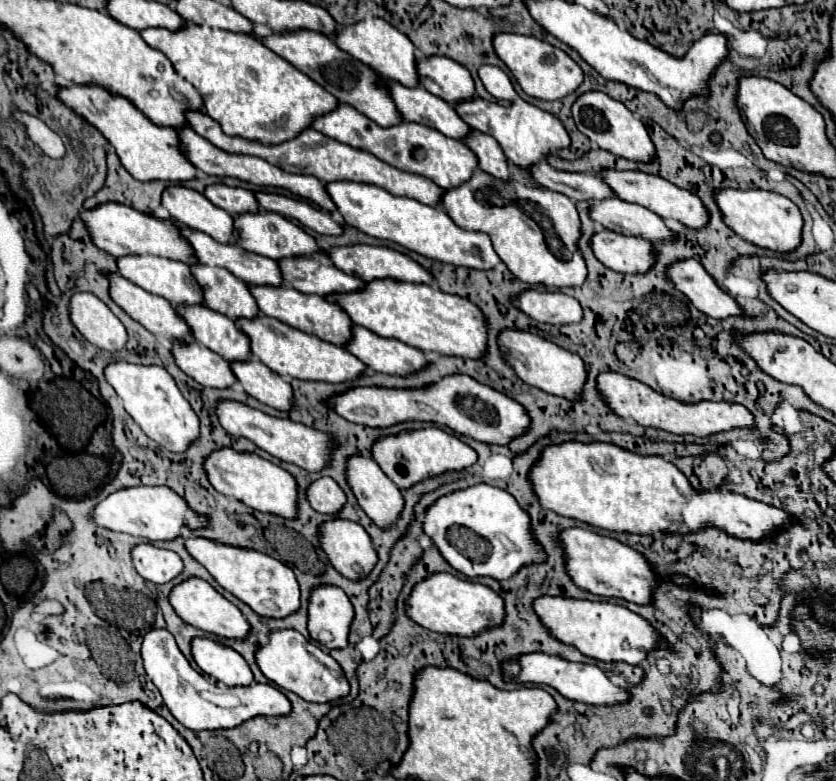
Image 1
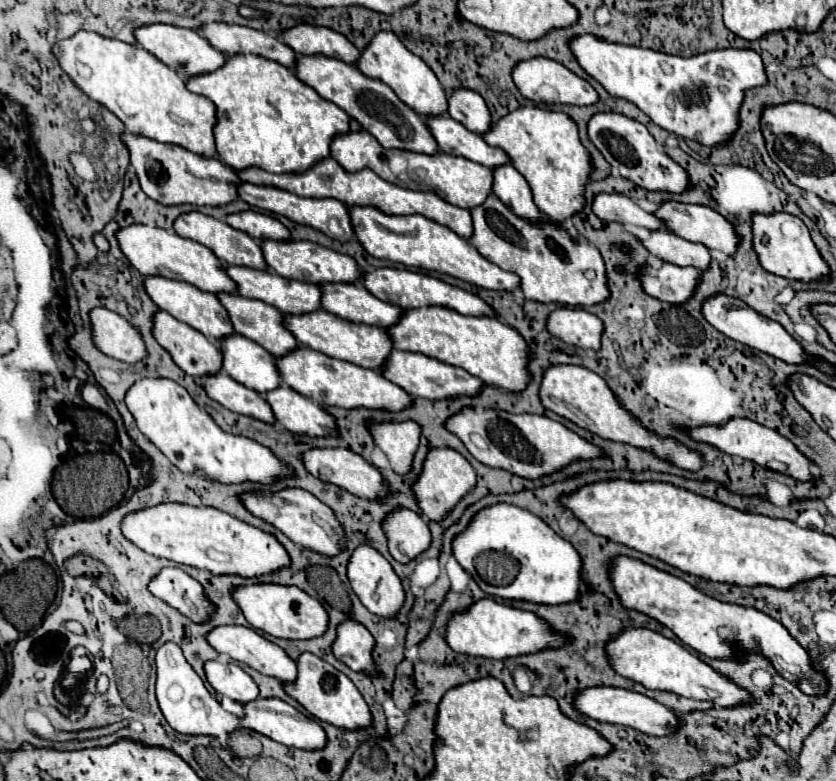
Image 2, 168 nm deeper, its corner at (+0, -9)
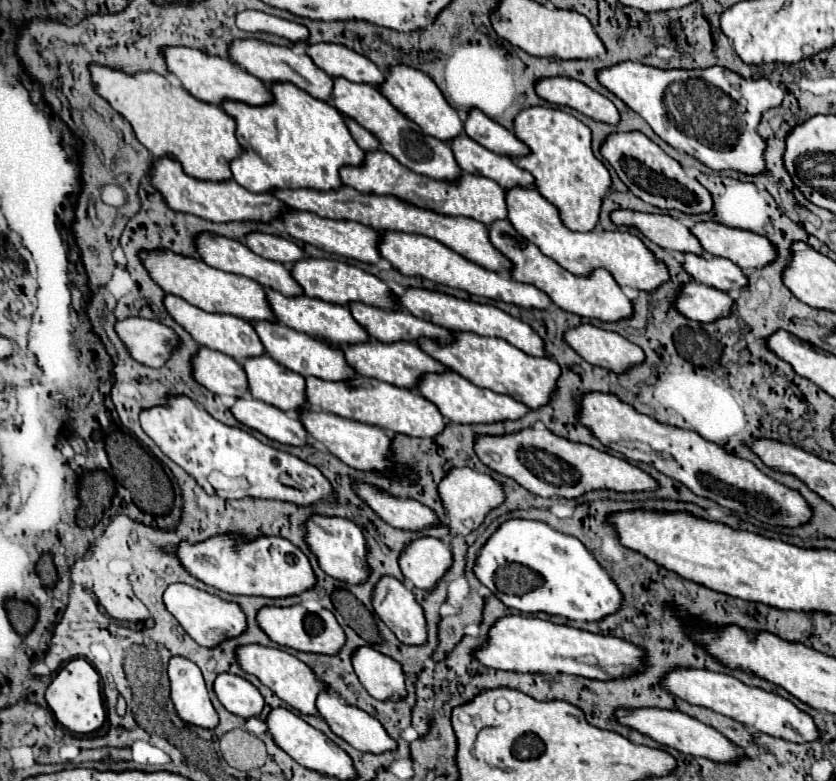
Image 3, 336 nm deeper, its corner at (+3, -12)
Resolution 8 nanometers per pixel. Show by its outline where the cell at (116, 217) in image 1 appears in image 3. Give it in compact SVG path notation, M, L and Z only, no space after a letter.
M154 248L154 250L140 250L138 258L142 266L148 270L150 278L168 294L176 294L190 304L206 310L206 312L218 312L218 314L232 314L238 318L244 318L248 322L252 320L270 320L272 310L266 302L264 288L240 274L224 272L218 268L208 266L204 260L196 256L176 254L166 248Z

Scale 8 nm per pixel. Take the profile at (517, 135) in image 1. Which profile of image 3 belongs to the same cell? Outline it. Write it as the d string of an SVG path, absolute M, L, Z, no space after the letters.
M536 106L522 110L514 118L514 134L530 148L530 154L516 158L516 164L534 176L536 190L558 208L562 224L578 232L594 230L602 196L610 190L610 174L592 154L590 128L558 108Z

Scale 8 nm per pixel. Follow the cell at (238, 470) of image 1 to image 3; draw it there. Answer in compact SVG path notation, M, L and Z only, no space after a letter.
M312 514L304 522L304 540L312 554L318 558L320 568L330 574L332 578L346 580L350 584L364 582L368 576L366 566L366 542L360 532L360 528L346 518L340 516L324 516L324 514Z

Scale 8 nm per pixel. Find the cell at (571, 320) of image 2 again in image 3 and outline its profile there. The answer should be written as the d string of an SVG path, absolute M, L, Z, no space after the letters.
M578 324L578 326L574 326L574 328L568 328L568 330L564 332L564 340L566 340L566 344L568 344L576 354L580 354L586 362L590 362L590 364L594 364L594 366L602 366L602 368L614 370L614 372L624 372L624 370L628 370L630 366L640 364L640 362L644 360L644 352L642 352L636 344L628 342L626 338L622 338L622 336L616 334L616 332L602 330L602 328L594 326L594 324Z

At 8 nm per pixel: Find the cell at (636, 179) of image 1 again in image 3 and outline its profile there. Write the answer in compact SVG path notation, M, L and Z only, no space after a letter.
M696 222L690 232L698 238L702 248L712 256L732 260L740 268L760 268L774 260L776 250L764 236L730 228L718 222Z

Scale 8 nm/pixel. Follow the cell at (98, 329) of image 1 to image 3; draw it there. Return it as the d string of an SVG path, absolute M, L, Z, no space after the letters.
M126 318L116 322L114 328L118 338L128 348L128 354L144 366L160 368L176 344L174 332L156 320Z

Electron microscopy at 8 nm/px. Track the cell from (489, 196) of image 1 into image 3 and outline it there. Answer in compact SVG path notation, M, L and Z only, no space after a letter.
M506 218L494 220L492 224L488 224L488 238L490 238L492 246L512 262L510 276L514 280L532 284L538 290L546 292L550 296L550 300L556 306L560 306L562 310L578 314L582 318L598 318L604 322L618 322L622 318L632 316L632 302L622 294L622 290L616 284L616 280L612 278L612 274L606 272L604 268L596 268L588 276L574 276L572 272L562 268L558 262L544 256L532 242L524 240L514 230L510 220L506 220Z

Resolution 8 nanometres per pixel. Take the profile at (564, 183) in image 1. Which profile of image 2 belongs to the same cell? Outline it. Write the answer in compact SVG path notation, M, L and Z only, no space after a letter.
M599 193L593 201L593 211L603 221L617 221L617 223L623 223L623 225L637 225L637 227L645 227L649 231L667 229L663 219L655 217L653 213L643 211L627 195Z

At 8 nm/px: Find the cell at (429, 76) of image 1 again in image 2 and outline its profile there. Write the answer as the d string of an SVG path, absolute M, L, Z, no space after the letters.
M457 89L451 93L449 115L477 135L485 135L493 125L487 103L479 93L471 89Z

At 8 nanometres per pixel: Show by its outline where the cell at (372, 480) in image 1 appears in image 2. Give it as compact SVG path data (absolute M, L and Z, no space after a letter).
M409 509L391 513L383 523L389 539L389 553L399 563L411 563L431 545L431 531L427 523Z

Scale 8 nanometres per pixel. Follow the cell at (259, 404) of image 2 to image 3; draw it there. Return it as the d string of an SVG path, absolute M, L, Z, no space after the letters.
M252 396L236 398L236 402L230 406L230 412L238 422L242 422L252 430L262 432L270 440L276 440L280 444L292 444L292 446L306 444L308 434L300 424L298 416L292 412L284 412Z

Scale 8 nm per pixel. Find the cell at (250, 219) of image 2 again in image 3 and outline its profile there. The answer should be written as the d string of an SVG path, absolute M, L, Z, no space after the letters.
M250 232L250 234L246 234L244 244L252 252L256 252L260 256L266 256L268 260L282 262L282 264L292 264L294 260L302 258L302 250L292 240L286 240L286 238L274 236L274 234Z

